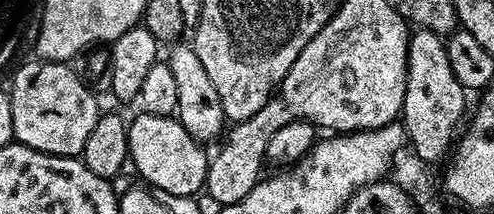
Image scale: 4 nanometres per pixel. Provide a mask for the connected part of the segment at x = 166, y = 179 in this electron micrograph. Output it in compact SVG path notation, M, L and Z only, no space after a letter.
M137 112L136 118L128 121L128 156L131 168L140 172L140 177L153 190L172 197L195 198L205 188L209 167L209 154L204 154L205 146L182 127L175 116L163 117Z

